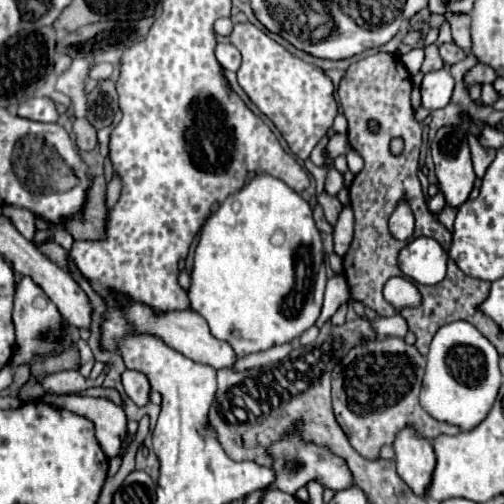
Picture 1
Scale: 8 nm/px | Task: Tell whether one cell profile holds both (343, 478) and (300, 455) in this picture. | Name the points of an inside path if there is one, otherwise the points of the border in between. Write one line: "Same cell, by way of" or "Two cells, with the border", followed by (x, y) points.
Same cell, by way of (321, 467)

